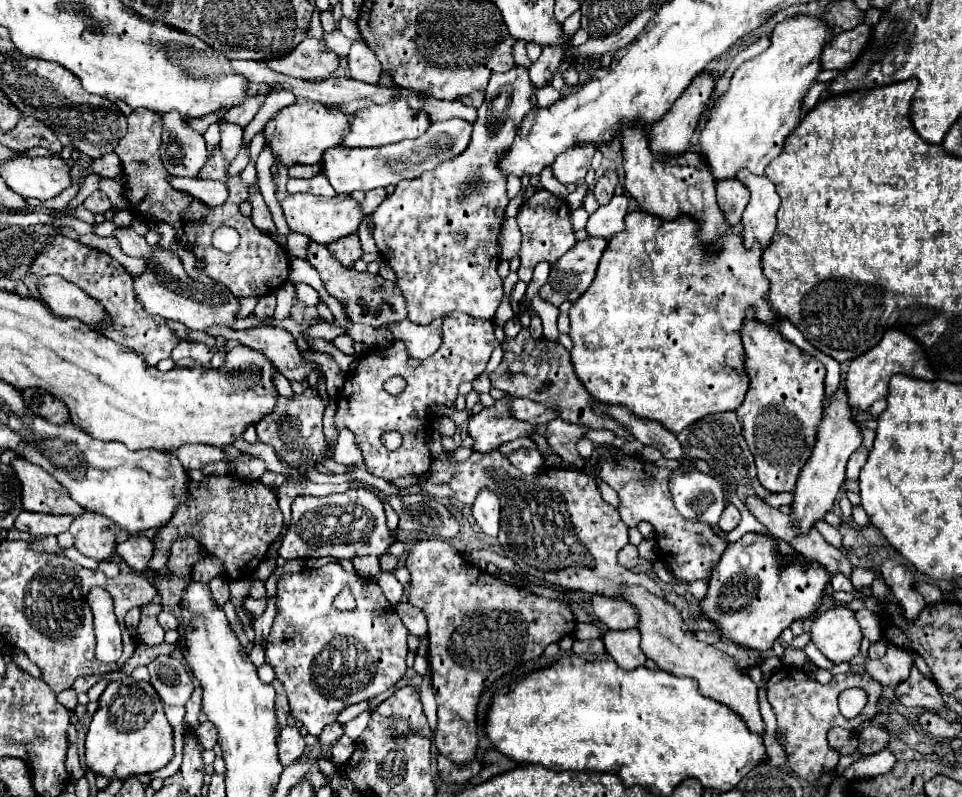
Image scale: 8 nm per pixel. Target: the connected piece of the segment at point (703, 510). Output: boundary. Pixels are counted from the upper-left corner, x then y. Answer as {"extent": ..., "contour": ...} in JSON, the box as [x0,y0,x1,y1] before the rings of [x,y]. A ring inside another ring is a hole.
{"extent":[670,469,724,525],"contour":[[[676,469],[670,477],[670,491],[676,509],[686,519],[704,521],[708,525],[718,523],[724,511],[724,491],[714,477]]]}

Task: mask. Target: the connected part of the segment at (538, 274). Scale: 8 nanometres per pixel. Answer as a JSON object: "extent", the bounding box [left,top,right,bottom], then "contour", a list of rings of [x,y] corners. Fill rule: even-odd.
{"extent":[522,263,550,303],"contour":[[[540,263],[540,265],[534,269],[534,277],[532,277],[532,281],[528,283],[528,289],[526,289],[526,293],[524,293],[524,301],[522,301],[522,303],[530,303],[530,301],[532,301],[532,297],[538,293],[538,289],[546,283],[548,271],[550,271],[550,265],[548,265],[548,263]]]}

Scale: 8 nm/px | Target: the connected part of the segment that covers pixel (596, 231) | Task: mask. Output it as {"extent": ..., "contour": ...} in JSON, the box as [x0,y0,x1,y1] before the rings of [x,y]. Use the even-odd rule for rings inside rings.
{"extent":[586,195,628,239],"contour":[[[614,195],[608,205],[598,207],[590,215],[590,219],[586,223],[588,235],[610,239],[614,233],[624,229],[626,211],[628,211],[628,197],[626,195]]]}

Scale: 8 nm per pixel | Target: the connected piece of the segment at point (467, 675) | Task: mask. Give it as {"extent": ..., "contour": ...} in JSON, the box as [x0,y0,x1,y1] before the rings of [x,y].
{"extent":[406,539,576,763],"contour":[[[426,539],[410,547],[406,567],[410,569],[410,593],[408,599],[412,605],[422,609],[428,619],[428,661],[432,665],[432,687],[438,703],[438,725],[436,725],[436,749],[440,755],[448,757],[454,763],[466,763],[474,759],[476,753],[476,705],[484,687],[492,685],[498,677],[510,671],[516,665],[522,665],[538,655],[544,649],[560,641],[566,635],[572,635],[576,629],[576,619],[562,601],[542,599],[526,593],[496,575],[490,575],[464,557],[448,541]]]}

